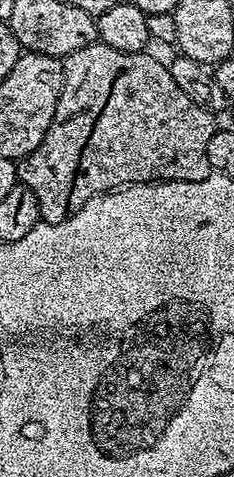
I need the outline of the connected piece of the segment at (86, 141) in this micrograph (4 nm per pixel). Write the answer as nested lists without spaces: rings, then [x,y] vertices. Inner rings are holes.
[[[97,42],[84,49],[76,49],[76,53],[66,56],[62,69],[62,92],[56,105],[56,113],[52,117],[52,125],[48,125],[48,133],[44,133],[44,141],[32,153],[28,153],[18,163],[18,182],[21,186],[32,189],[38,202],[38,218],[43,223],[59,223],[75,215],[92,197],[104,195],[108,191],[116,191],[120,187],[132,187],[135,183],[167,183],[168,181],[204,181],[211,175],[208,161],[208,141],[216,130],[215,112],[204,109],[188,97],[188,93],[180,90],[180,85],[172,81],[172,73],[165,62],[153,59],[150,53],[120,53],[120,49],[112,49],[112,45]]]

